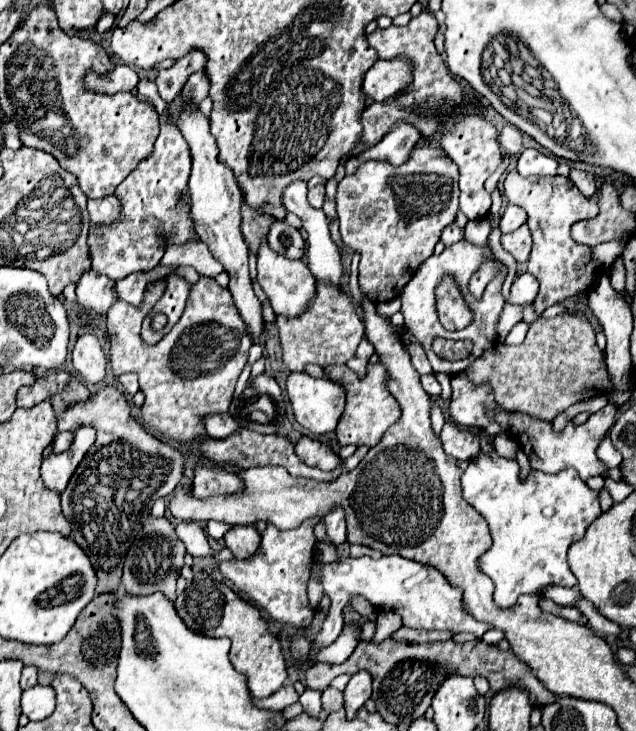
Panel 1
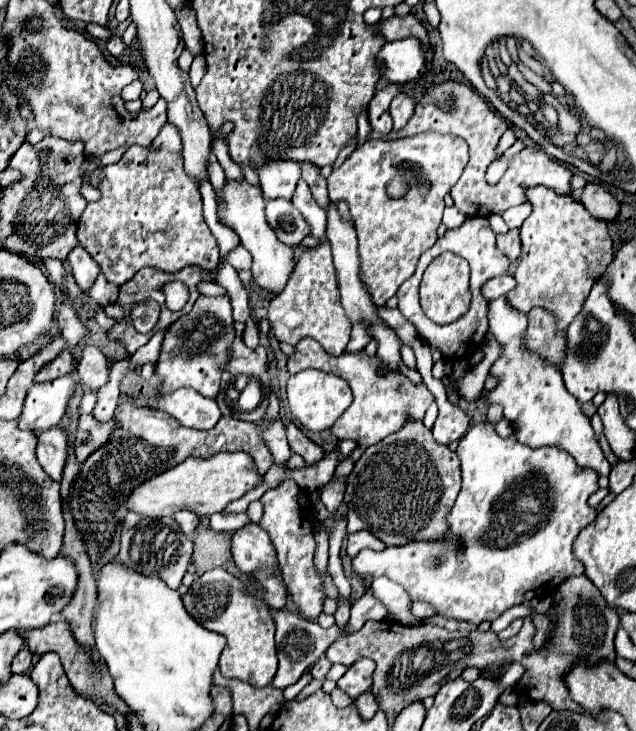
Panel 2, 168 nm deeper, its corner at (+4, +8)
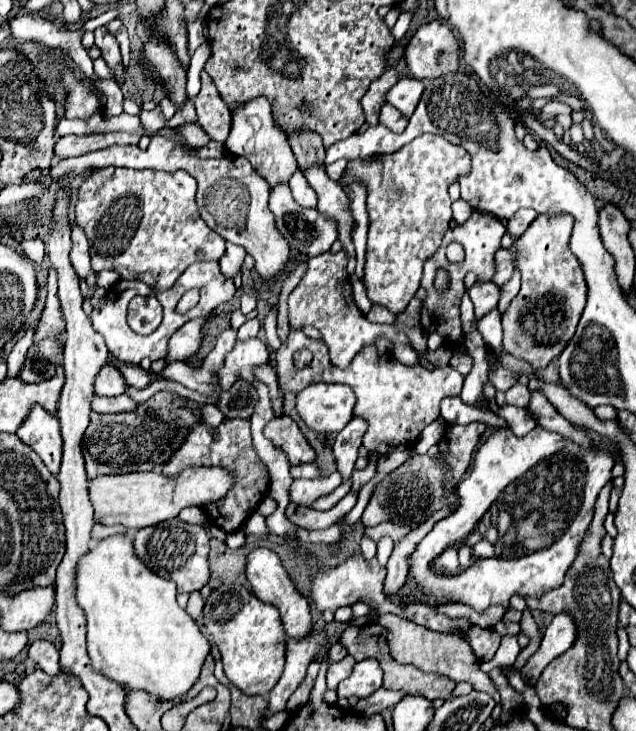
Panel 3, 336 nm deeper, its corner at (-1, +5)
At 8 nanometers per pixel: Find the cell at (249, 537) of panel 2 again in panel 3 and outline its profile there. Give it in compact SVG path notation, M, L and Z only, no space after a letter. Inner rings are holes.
M255 549L255 551L251 551L251 555L247 559L247 579L249 579L251 589L253 589L257 599L261 599L263 603L275 605L279 609L287 637L299 639L301 635L309 635L309 627L313 627L309 601L295 589L295 585L291 583L287 571L281 565L277 553L273 553L271 549Z

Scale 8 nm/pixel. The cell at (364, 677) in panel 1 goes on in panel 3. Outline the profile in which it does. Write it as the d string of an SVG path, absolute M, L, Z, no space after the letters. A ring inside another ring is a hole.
M365 659L359 661L353 669L353 673L339 683L337 687L337 695L339 697L369 697L373 695L379 687L381 687L381 679L383 679L383 671L377 663L377 659Z

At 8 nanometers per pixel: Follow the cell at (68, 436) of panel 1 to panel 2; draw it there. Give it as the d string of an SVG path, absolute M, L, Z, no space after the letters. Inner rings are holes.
M90 414L80 416L76 426L76 458L80 464L90 456L90 452L94 452L110 438L112 426L112 420L108 420L106 424L96 424L96 420Z

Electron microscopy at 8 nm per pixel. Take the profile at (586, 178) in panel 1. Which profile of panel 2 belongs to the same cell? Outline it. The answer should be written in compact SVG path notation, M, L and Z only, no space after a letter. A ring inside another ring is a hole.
M588 182L582 190L582 204L600 220L616 220L618 218L618 212L620 212L620 202L610 194L606 192L600 184L594 184L594 182Z

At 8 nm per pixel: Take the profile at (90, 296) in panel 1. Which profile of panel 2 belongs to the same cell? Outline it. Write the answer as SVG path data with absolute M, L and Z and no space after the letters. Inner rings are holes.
M76 246L70 254L68 254L68 266L70 266L70 270L72 270L72 274L74 274L74 280L76 280L76 284L80 286L80 290L84 292L84 294L88 294L90 292L90 288L92 288L92 284L94 284L94 280L98 278L98 274L100 274L100 266L92 260L92 256L88 254L88 252L84 252L84 248L80 248L80 246Z

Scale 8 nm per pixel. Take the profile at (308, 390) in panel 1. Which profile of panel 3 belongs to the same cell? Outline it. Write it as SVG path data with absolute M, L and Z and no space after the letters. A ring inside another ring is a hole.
M313 383L297 395L297 411L305 425L317 433L337 433L351 421L353 389L347 385Z

